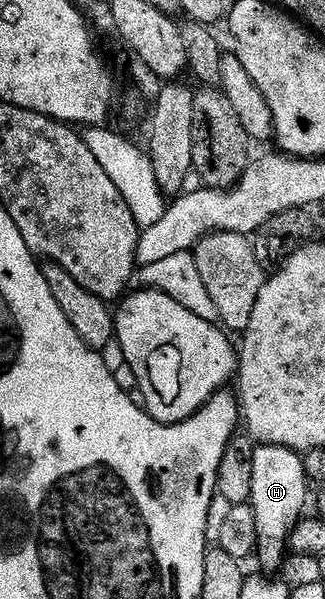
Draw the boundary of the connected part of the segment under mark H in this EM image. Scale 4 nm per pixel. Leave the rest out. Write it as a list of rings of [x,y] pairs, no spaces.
[[[256,445],[253,452],[253,475],[250,505],[256,524],[257,546],[255,558],[262,571],[273,574],[288,551],[290,534],[299,521],[307,502],[309,481],[304,470],[302,455],[298,451],[279,445]]]

